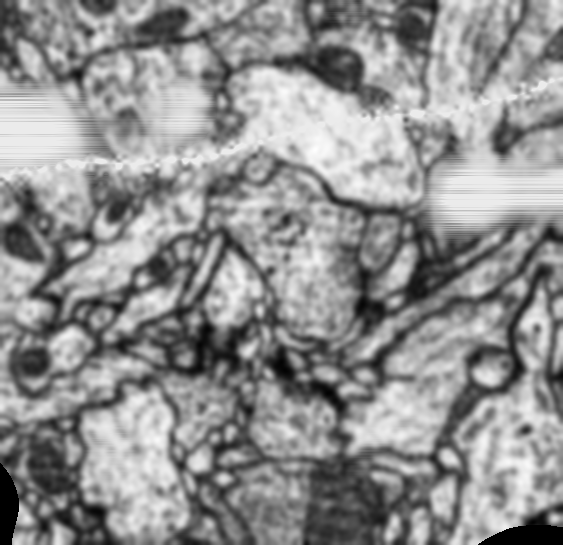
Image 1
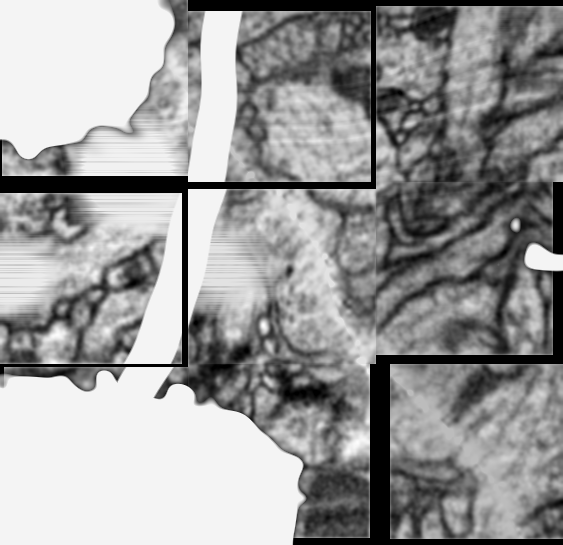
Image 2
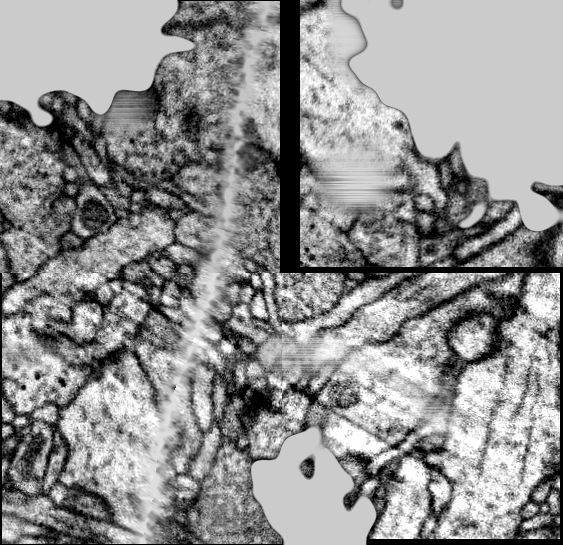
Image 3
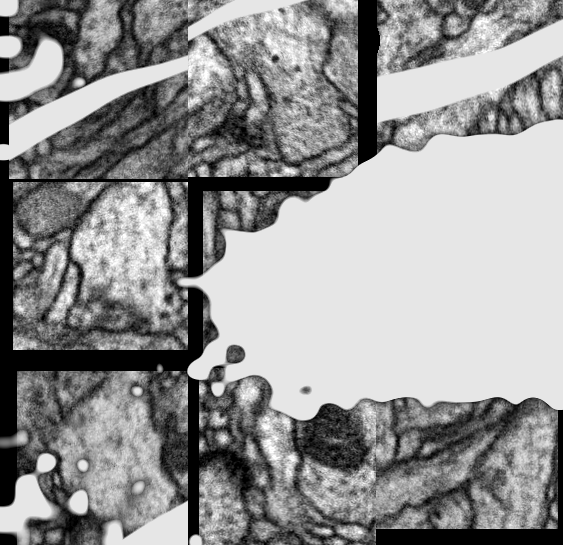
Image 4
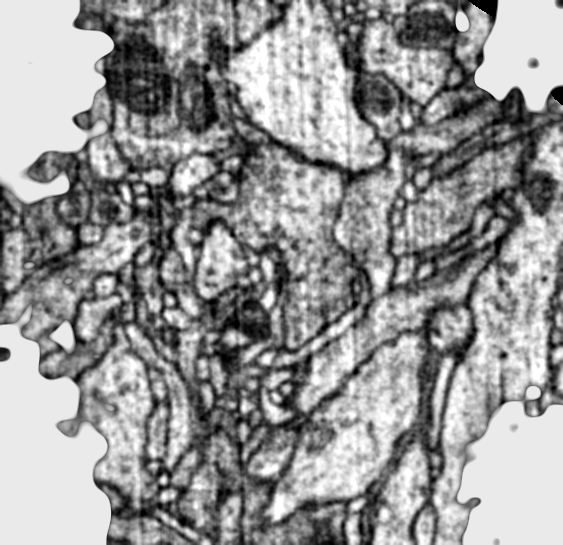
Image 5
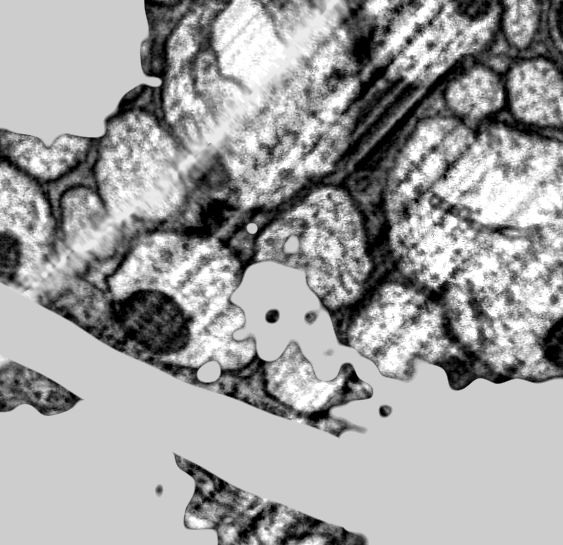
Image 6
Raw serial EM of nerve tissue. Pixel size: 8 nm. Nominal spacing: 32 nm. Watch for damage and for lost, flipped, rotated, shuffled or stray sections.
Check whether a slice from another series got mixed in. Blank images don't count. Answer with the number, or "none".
6

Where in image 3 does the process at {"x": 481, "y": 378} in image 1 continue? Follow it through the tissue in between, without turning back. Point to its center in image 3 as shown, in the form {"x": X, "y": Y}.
{"x": 471, "y": 339}

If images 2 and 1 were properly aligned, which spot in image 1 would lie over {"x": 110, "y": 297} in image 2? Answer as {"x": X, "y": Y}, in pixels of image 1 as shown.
{"x": 137, "y": 295}

